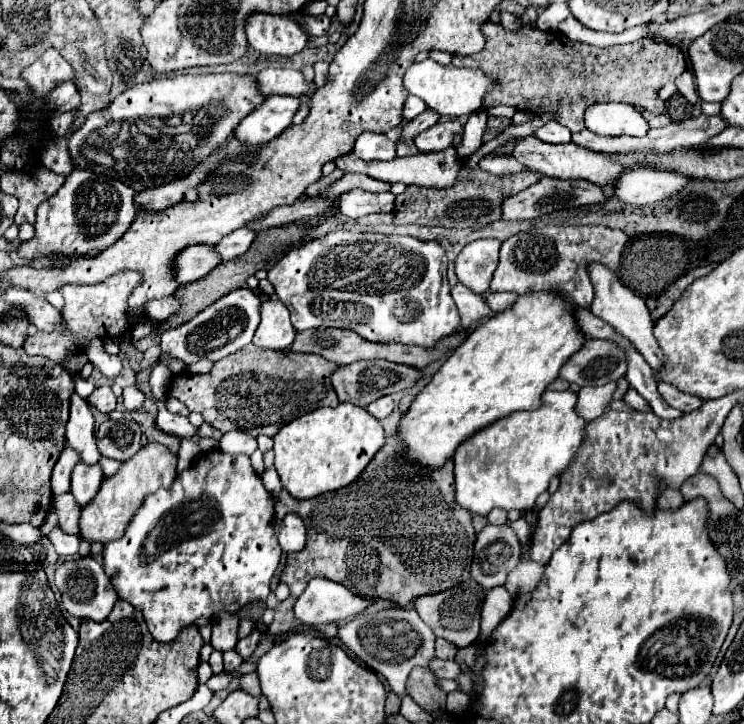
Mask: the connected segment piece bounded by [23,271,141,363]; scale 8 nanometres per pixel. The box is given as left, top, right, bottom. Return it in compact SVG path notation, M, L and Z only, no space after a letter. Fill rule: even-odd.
M123 271L109 279L105 279L101 285L65 285L61 287L61 295L65 297L65 307L61 311L67 331L65 333L35 333L27 337L23 349L29 355L43 355L47 359L53 359L61 363L61 359L67 353L83 351L87 339L91 337L117 337L125 331L129 331L129 317L127 317L127 297L133 291L133 287L139 283L139 273Z

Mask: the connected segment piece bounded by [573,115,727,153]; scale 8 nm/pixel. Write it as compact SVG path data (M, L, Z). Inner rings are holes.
M699 115L699 117L691 117L687 121L681 121L681 123L669 123L667 127L661 127L661 129L651 129L649 135L645 135L645 137L627 137L627 135L601 137L601 135L591 133L589 129L583 129L579 133L573 133L573 143L581 145L581 147L587 147L587 149L593 149L597 153L631 153L631 151L637 151L637 153L649 153L649 151L667 153L671 149L701 145L701 143L709 141L709 137L715 137L717 133L721 133L725 127L727 125L725 125L725 121L721 121L719 115L715 115L715 117Z

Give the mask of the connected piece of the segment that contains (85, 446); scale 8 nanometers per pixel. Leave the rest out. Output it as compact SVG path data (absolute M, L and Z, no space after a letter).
M75 391L71 393L71 415L67 423L67 445L79 451L81 461L87 465L99 463L99 449L95 445L95 433L93 433L93 415L89 403L79 397Z

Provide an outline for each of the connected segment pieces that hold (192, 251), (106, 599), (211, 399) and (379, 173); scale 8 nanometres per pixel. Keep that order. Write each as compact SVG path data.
M191 245L177 255L175 277L181 285L185 285L185 283L205 277L219 263L221 263L221 259L211 245Z
M75 557L55 571L55 583L63 597L63 607L79 619L91 619L91 621L105 621L109 613L113 611L113 605L117 601L117 593L105 575L103 567L93 557Z
M253 343L247 345L245 349L231 353L229 357L223 357L221 361L215 363L213 371L207 375L193 375L187 371L181 371L171 377L169 387L167 387L167 397L179 399L189 411L201 413L205 423L217 427L221 433L227 431L243 431L251 437L259 435L269 435L273 437L281 427L291 423L293 419L311 413L319 407L337 407L337 395L331 387L331 373L339 365L333 365L325 361L323 357L311 355L311 353L277 353L277 351L265 351L257 349Z
M443 149L441 153L419 153L413 157L395 157L393 161L363 161L357 159L353 153L339 157L335 160L336 166L345 169L347 173L365 173L369 177L387 181L387 183L395 183L401 181L405 185L421 185L421 187L451 187L453 181L457 179L457 173L461 169L461 157L457 155L457 151L451 149Z

